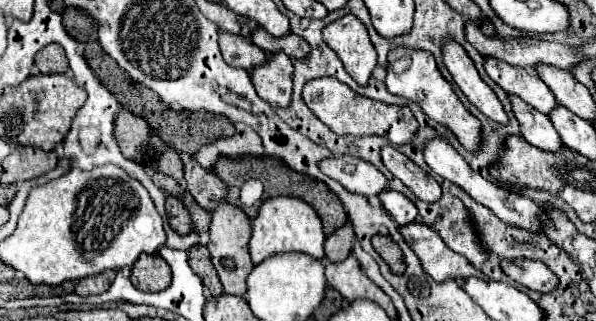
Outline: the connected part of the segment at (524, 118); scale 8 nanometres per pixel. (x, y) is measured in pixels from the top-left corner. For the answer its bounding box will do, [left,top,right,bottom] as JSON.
[509,96,563,152]

